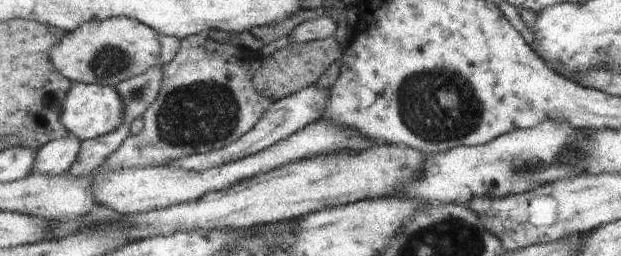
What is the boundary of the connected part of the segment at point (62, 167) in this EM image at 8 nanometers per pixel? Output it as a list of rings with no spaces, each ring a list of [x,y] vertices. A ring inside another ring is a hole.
[[[71,134],[49,141],[35,152],[36,162],[32,166],[32,172],[48,177],[59,177],[67,173],[80,154],[80,144],[81,141]]]

